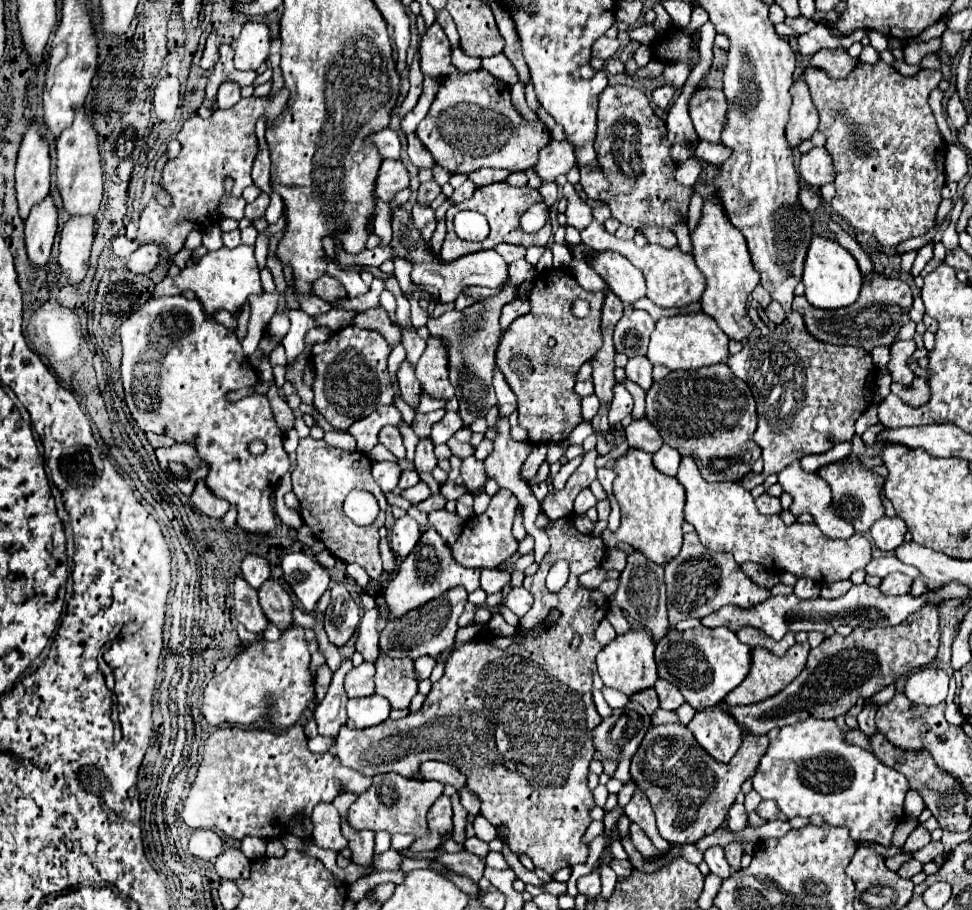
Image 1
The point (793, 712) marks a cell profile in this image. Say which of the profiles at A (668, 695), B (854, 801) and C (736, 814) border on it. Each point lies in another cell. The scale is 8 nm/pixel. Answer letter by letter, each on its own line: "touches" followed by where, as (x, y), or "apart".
A: apart
B: touches (806, 719)
C: apart

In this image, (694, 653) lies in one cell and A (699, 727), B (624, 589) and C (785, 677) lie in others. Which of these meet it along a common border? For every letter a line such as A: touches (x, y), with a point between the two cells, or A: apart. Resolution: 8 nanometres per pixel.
A: touches (713, 704)
B: touches (664, 635)
C: touches (743, 678)

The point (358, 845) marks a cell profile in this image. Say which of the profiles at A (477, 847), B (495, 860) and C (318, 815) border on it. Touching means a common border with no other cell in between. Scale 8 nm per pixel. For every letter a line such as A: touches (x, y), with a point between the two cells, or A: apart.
A: apart
B: apart
C: touches (341, 831)

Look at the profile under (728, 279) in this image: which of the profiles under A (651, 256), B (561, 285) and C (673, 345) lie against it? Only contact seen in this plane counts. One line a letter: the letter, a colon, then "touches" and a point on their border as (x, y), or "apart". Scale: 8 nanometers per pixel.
A: touches (701, 273)
B: apart
C: touches (717, 324)

